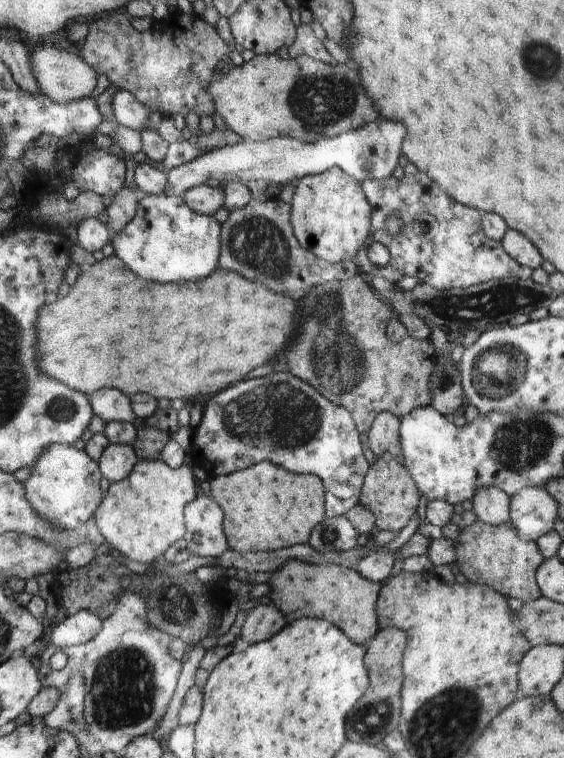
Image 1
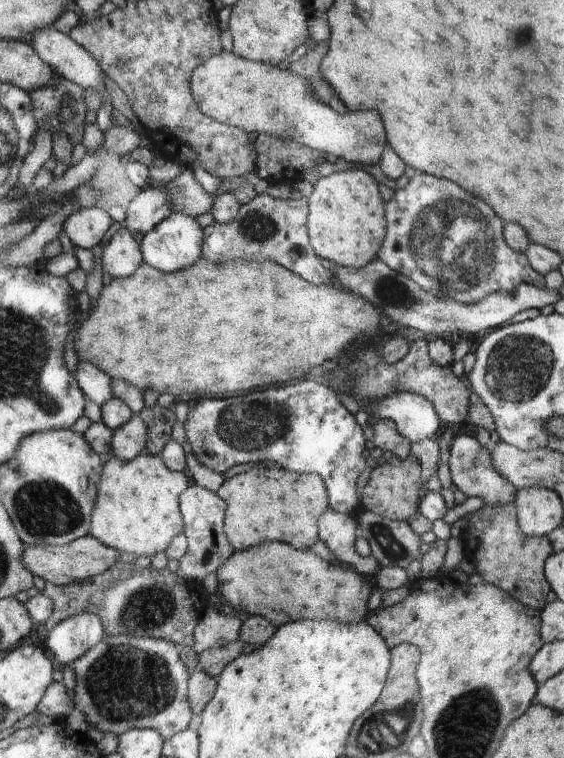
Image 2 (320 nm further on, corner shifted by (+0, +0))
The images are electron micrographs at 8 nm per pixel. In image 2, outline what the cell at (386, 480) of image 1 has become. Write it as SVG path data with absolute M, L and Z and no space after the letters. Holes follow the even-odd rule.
M414 455L405 459L394 456L390 462L377 467L372 464L372 472L362 492L361 506L365 511L389 518L393 521L408 521L418 510L420 500L420 462Z

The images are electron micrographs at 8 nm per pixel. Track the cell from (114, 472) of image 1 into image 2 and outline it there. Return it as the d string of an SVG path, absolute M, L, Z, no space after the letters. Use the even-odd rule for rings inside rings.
M133 414L125 425L113 430L112 450L116 457L125 461L132 460L146 451L148 436L146 422L139 414Z

